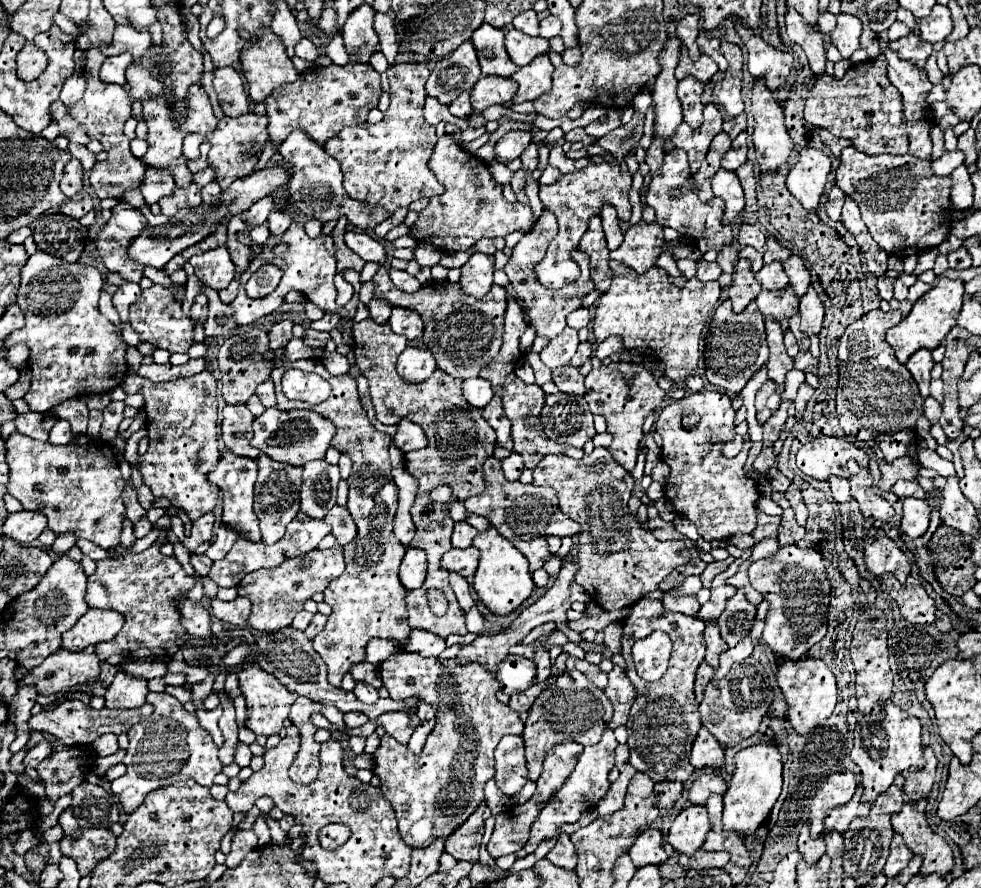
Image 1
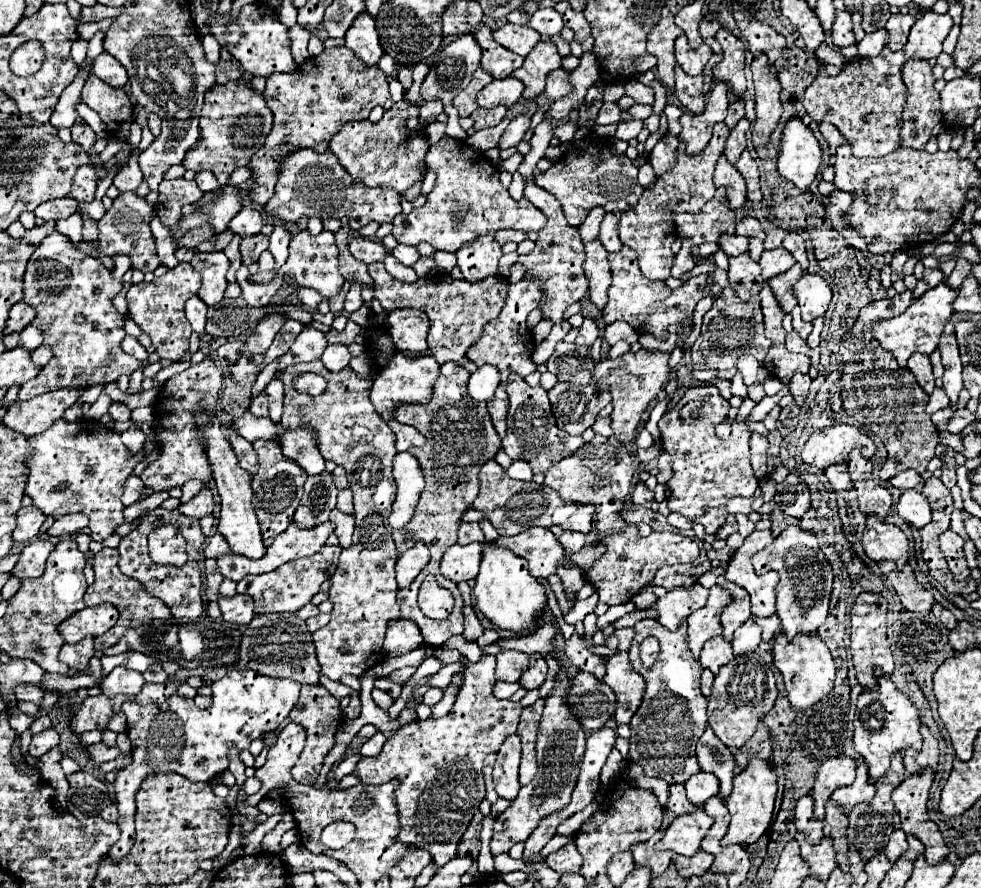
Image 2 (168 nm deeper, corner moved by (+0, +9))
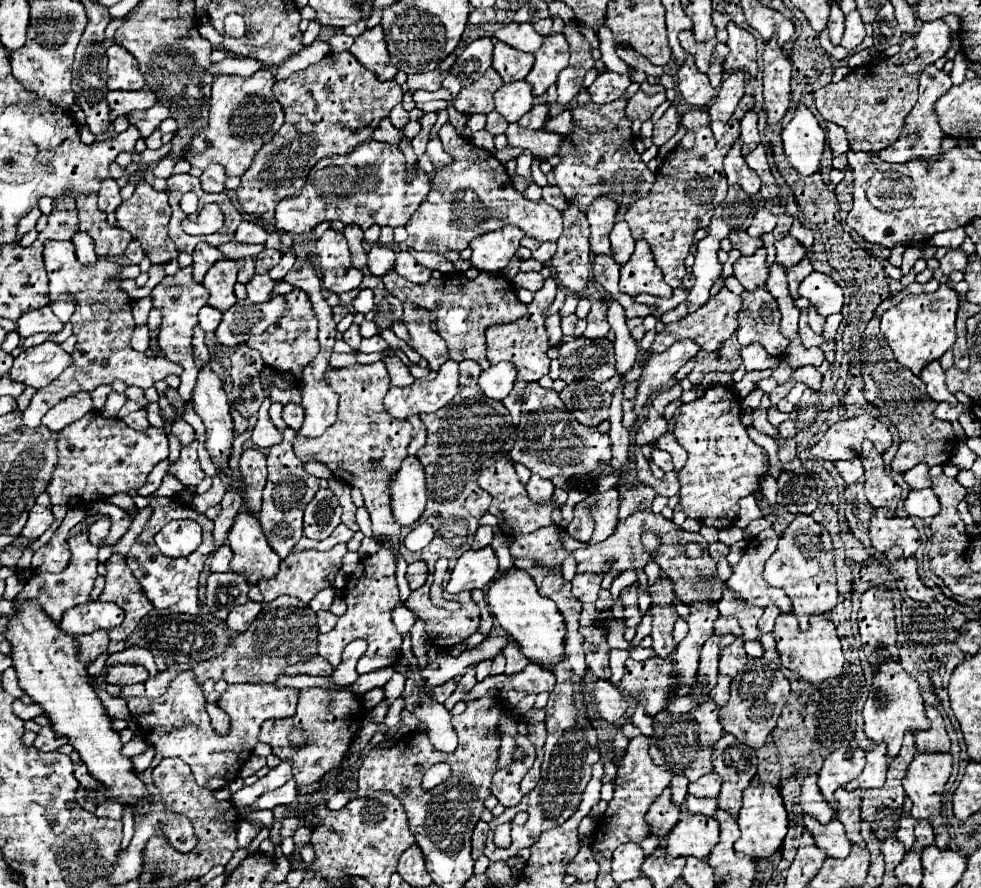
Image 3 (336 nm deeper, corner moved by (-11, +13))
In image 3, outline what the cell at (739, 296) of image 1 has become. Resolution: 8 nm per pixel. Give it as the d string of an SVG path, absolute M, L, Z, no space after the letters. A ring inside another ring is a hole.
M760 247L754 255L750 257L740 257L734 263L734 277L742 283L746 291L754 291L756 287L762 287L768 279L768 269L766 269L766 249Z

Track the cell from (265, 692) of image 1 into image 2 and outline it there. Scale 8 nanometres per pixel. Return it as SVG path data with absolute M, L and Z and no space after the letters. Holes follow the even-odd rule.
M231 667L227 675L212 683L211 689L215 696L208 709L197 709L193 699L179 697L177 693L161 704L123 703L121 711L127 718L126 731L133 745L133 761L117 771L113 783L119 807L117 825L121 827L121 837L109 851L113 861L123 859L135 841L135 795L143 779L155 773L175 771L191 781L211 781L227 769L227 751L231 745L249 749L251 741L261 733L277 731L283 725L283 719L299 699L301 685L291 679L273 679L269 675L257 675L257 671L237 671L237 667Z

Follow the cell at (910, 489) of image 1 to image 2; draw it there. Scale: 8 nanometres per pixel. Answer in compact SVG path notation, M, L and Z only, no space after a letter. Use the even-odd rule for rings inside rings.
M903 471L903 473L897 473L895 477L891 477L891 485L905 491L905 489L915 489L915 491L921 491L923 489L923 479L917 471Z

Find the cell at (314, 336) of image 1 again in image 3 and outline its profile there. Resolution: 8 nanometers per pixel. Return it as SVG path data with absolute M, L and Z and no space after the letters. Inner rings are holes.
M352 323L350 329L344 333L344 341L346 341L352 349L358 349L358 347L360 347L362 337L360 337L360 333L358 333L358 325L356 325L356 323Z

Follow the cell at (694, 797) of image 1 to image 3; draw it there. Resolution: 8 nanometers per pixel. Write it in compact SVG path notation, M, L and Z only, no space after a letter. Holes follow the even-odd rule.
M708 773L708 775L702 775L698 781L688 785L688 795L692 795L692 797L718 797L720 785L722 785L720 775Z

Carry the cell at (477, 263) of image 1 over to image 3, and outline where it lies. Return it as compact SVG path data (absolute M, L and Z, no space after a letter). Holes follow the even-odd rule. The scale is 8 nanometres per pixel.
M508 225L508 227L502 227L500 231L492 231L488 235L480 235L472 239L470 243L472 265L478 271L500 273L514 257L522 237L524 233L518 227Z

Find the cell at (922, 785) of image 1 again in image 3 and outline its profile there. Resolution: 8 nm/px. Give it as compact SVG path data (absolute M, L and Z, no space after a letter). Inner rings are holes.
M928 709L928 717L932 721L932 727L926 731L916 731L916 747L920 753L924 751L950 751L950 739L944 729L944 719L934 711Z

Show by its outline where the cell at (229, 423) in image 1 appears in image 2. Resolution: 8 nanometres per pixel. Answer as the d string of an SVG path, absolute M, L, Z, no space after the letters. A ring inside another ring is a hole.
M229 425L227 431L229 431L229 443L231 443L233 451L235 451L237 457L239 457L239 465L241 465L243 469L247 469L249 473L257 473L259 461L257 461L257 455L255 455L253 445L251 445L247 439L243 439L241 435L235 435L235 427L233 427L233 425Z

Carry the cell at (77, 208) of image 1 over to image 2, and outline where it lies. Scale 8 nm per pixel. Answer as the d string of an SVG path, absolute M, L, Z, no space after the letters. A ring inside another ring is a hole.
M63 197L63 199L55 199L55 201L45 201L43 205L39 205L35 209L35 215L41 219L63 219L69 217L77 211L77 201L71 197Z

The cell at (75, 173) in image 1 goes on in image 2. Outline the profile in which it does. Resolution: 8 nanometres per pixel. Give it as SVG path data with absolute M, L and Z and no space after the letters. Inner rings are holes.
M91 165L77 167L71 183L71 197L77 201L93 201L97 189L97 171Z

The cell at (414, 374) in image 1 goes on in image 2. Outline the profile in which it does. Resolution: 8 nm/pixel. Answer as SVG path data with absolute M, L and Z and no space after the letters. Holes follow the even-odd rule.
M395 353L389 365L377 375L373 387L371 387L371 403L375 405L375 411L385 419L393 419L393 407L399 403L427 403L431 399L431 389L439 373L439 363L433 359L433 355L421 355L421 357L407 357L403 353Z

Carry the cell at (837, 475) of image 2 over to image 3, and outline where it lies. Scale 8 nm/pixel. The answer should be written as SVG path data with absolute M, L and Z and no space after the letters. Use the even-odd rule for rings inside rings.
M858 457L852 459L852 461L836 461L834 465L836 465L838 473L842 475L842 479L844 479L846 483L856 483L856 481L862 477L862 473L864 473L862 461L860 461Z

